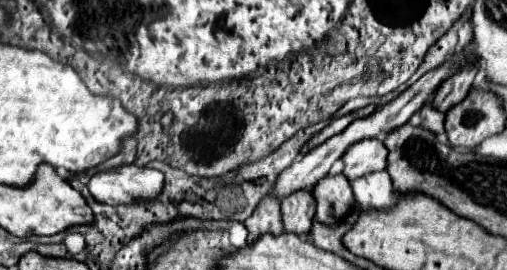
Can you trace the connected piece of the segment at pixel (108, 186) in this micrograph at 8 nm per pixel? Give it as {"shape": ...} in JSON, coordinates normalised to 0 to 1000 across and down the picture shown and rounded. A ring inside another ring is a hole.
{"shape":[[[237,611],[185,641],[174,707],[209,759],[260,752],[268,737],[304,737],[320,707],[323,648],[308,626],[272,611]]]}

